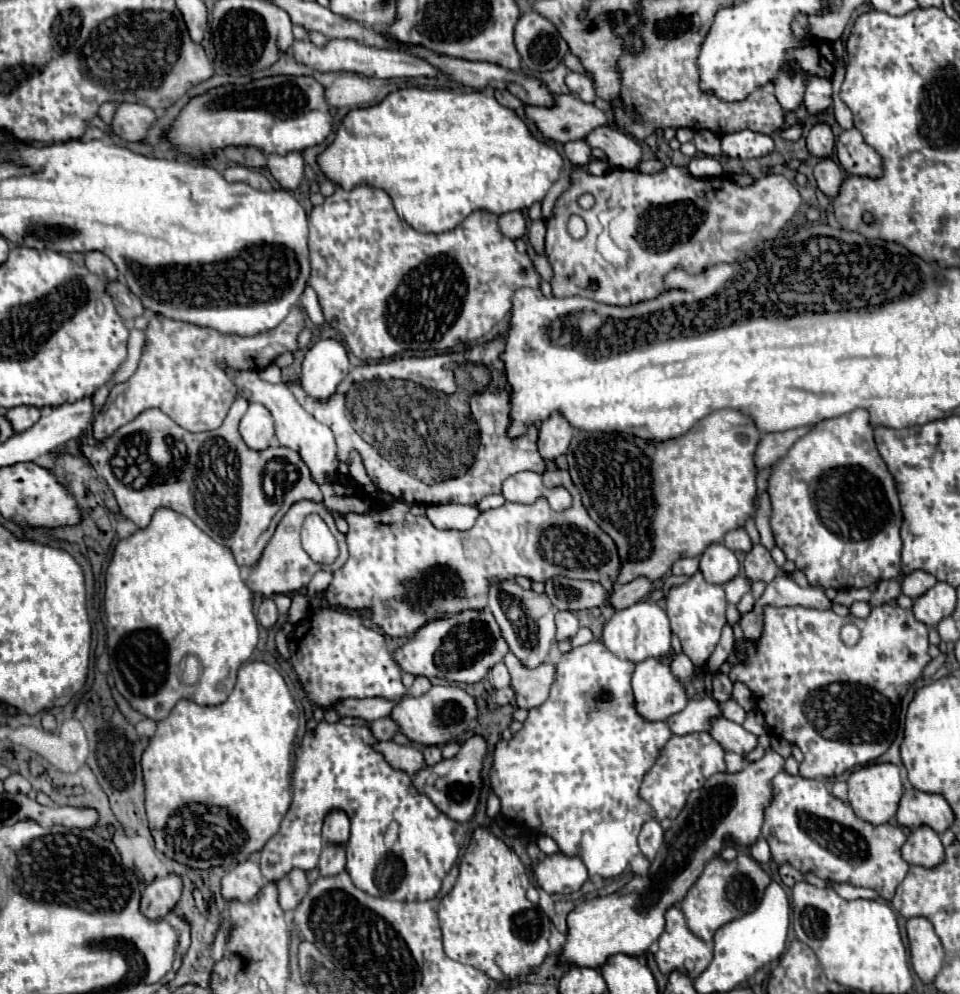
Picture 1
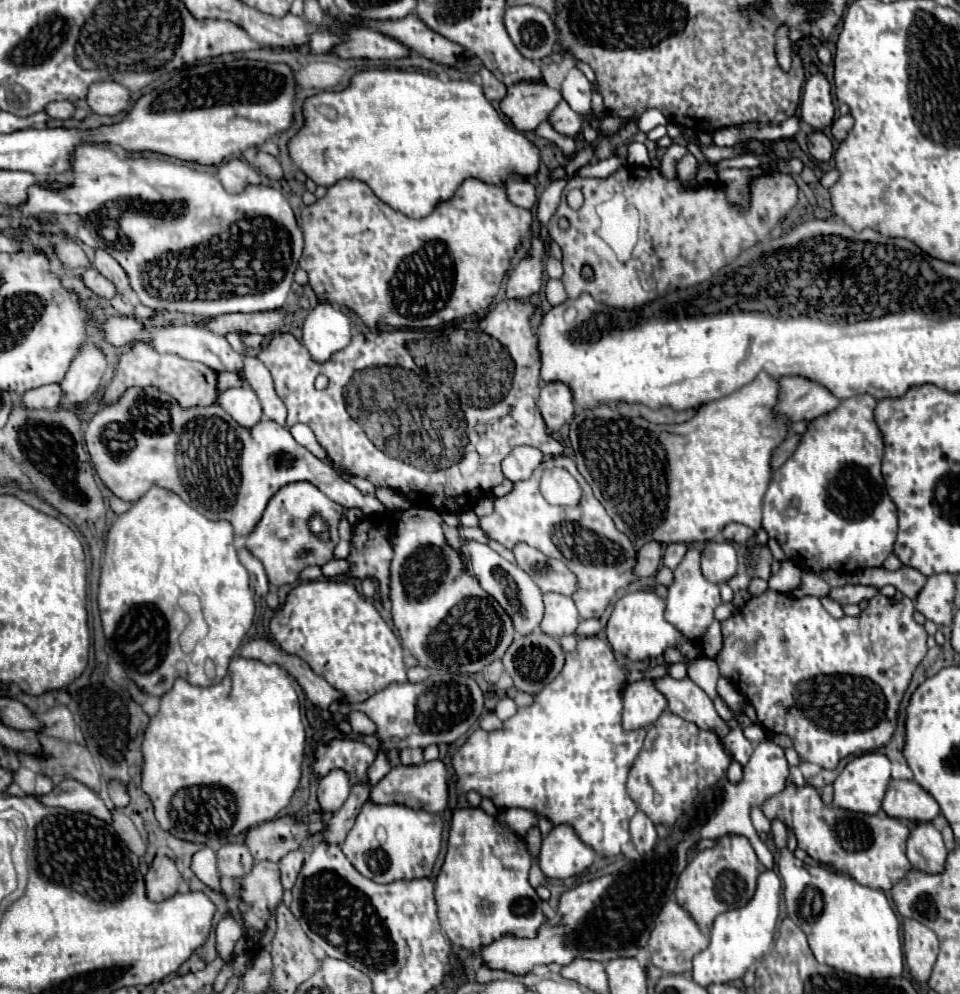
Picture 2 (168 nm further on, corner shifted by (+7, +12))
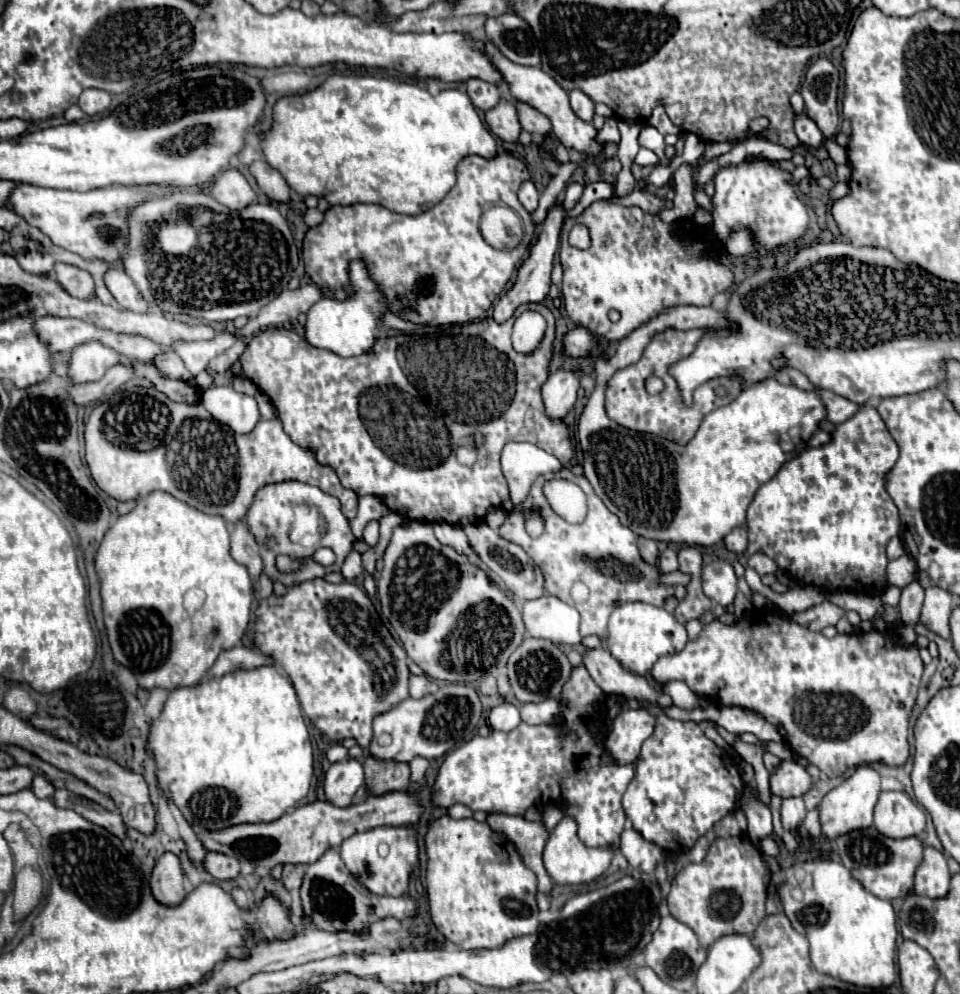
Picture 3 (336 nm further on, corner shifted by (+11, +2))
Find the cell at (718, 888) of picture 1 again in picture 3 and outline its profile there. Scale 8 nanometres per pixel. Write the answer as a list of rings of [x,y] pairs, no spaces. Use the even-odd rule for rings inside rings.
[[[748,836],[716,838],[712,846],[708,848],[706,858],[700,864],[688,864],[676,874],[666,902],[668,902],[670,914],[682,924],[690,926],[696,932],[702,946],[712,946],[718,938],[728,934],[752,934],[752,930],[766,916],[764,904],[766,904],[768,878],[770,878],[770,872],[762,860],[762,854]]]

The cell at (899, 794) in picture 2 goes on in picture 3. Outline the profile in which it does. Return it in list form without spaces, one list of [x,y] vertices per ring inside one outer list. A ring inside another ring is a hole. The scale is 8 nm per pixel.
[[[882,792],[874,808],[874,826],[888,838],[920,836],[926,828],[926,816],[906,792]]]

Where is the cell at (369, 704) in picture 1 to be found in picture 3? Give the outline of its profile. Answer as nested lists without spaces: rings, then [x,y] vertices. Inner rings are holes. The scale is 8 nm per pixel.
[[[236,646],[230,650],[222,650],[220,656],[216,658],[216,662],[212,664],[212,668],[208,670],[206,678],[220,678],[232,670],[240,670],[240,668],[258,668],[264,664],[274,664],[272,658],[246,648],[246,646]]]

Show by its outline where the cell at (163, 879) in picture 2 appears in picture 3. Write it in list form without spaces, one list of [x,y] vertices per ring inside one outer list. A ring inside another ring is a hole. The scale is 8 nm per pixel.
[[[166,852],[160,856],[150,878],[150,888],[154,898],[166,906],[178,906],[186,898],[184,870],[176,854]]]

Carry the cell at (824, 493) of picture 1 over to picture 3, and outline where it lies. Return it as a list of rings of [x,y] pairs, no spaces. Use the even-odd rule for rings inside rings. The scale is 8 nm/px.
[[[864,406],[856,418],[836,426],[830,444],[806,448],[802,454],[786,462],[780,472],[760,486],[748,508],[748,554],[762,552],[770,556],[782,572],[798,586],[816,586],[822,592],[852,590],[882,594],[886,582],[886,544],[900,532],[898,508],[884,486],[884,476],[898,460],[898,446],[890,436],[880,414],[872,406]]]

